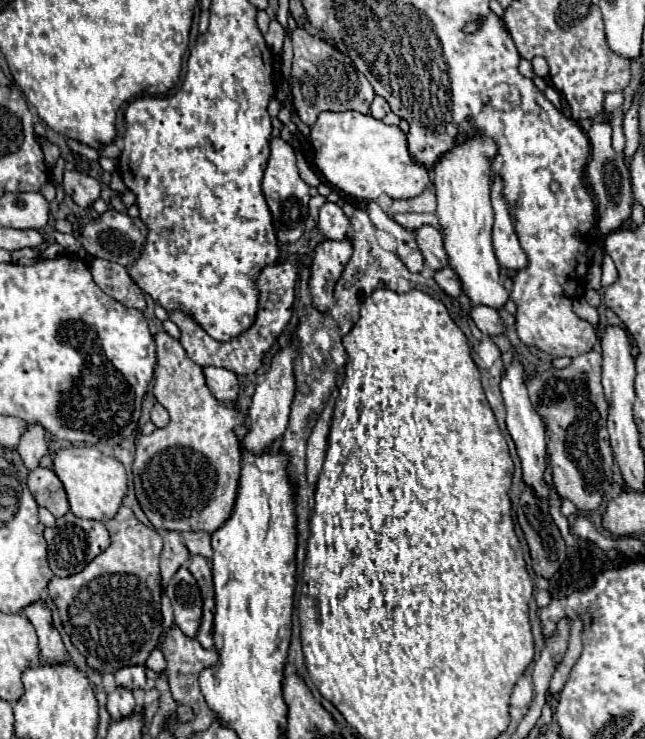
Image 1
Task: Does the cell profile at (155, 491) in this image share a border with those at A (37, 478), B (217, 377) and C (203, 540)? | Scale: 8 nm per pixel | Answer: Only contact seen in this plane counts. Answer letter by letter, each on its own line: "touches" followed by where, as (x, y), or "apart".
A: apart
B: touches (210, 389)
C: touches (197, 530)

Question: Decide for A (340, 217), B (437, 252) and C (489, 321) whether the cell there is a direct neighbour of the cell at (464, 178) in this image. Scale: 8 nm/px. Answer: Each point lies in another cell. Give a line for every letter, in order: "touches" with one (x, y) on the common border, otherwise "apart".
A: apart
B: touches (445, 249)
C: touches (484, 305)

